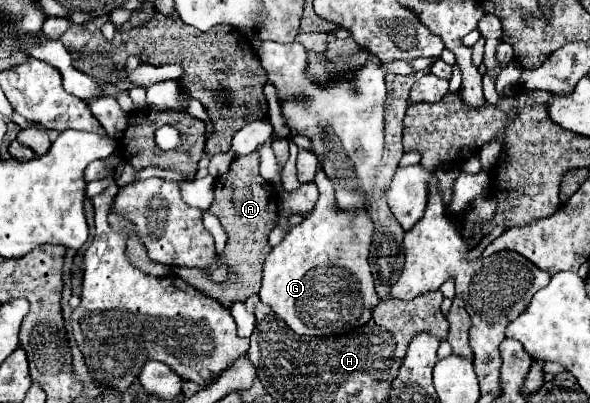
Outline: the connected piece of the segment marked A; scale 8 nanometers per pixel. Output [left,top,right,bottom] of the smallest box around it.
[173,154,279,306]

